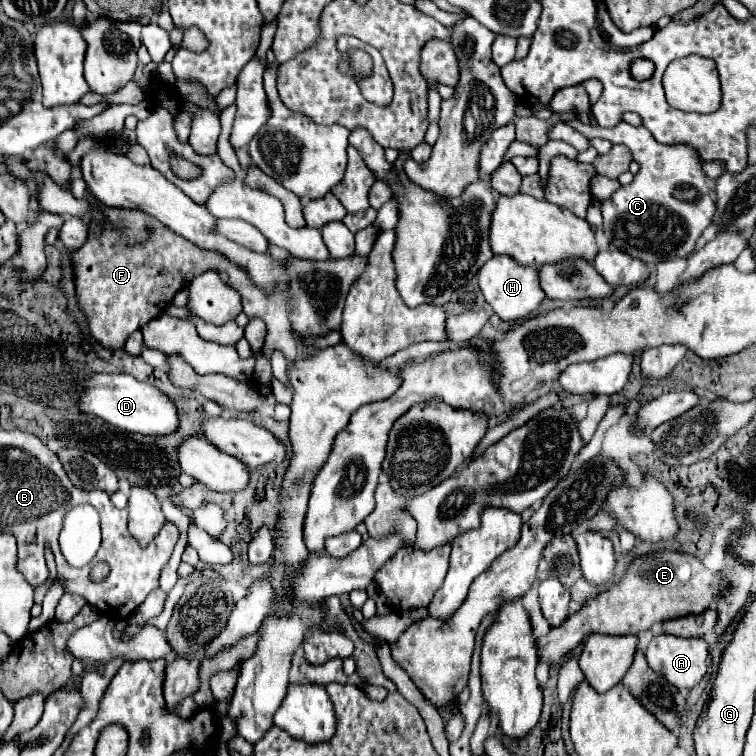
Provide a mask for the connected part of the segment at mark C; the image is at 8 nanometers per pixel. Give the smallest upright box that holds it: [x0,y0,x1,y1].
[570,120,716,264]

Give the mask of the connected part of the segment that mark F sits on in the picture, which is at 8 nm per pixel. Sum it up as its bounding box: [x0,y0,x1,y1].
[70,208,298,362]

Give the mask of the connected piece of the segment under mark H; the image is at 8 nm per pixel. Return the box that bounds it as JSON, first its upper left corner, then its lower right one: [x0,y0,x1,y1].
[478,256,546,322]

